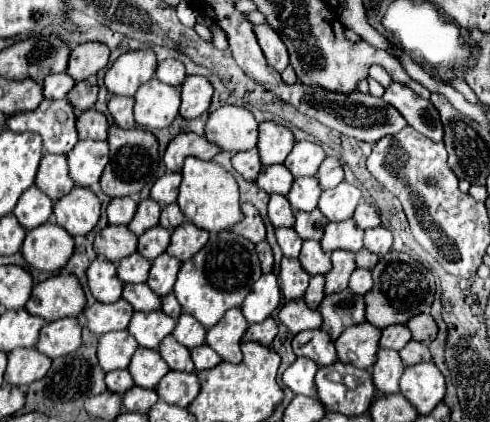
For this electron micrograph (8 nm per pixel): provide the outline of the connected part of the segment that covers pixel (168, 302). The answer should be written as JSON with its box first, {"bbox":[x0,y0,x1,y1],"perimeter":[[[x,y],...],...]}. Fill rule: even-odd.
{"bbox":[162,294,182,316],"perimeter":[[[168,294],[168,296],[162,296],[162,312],[164,310],[168,310],[166,314],[168,316],[172,316],[172,314],[182,314],[182,306],[178,304],[178,300],[176,300],[176,296],[174,294]],[[178,310],[178,312],[176,312]]]}

